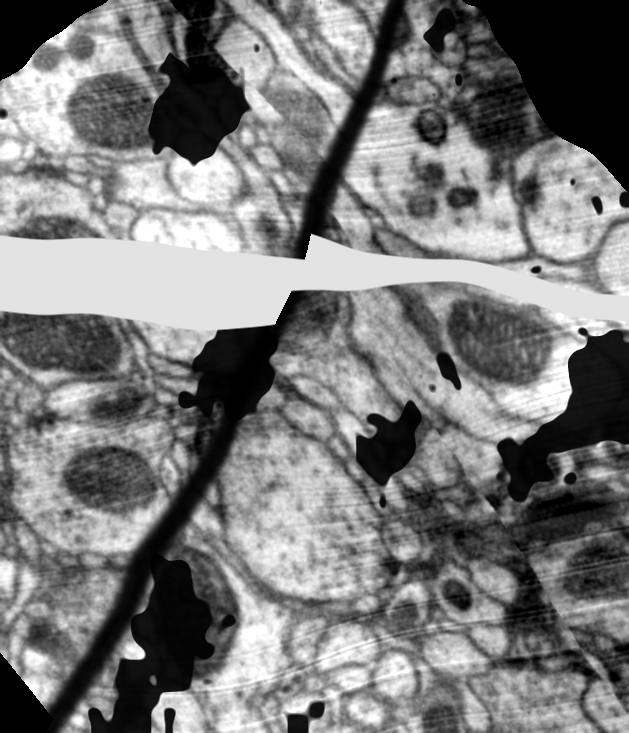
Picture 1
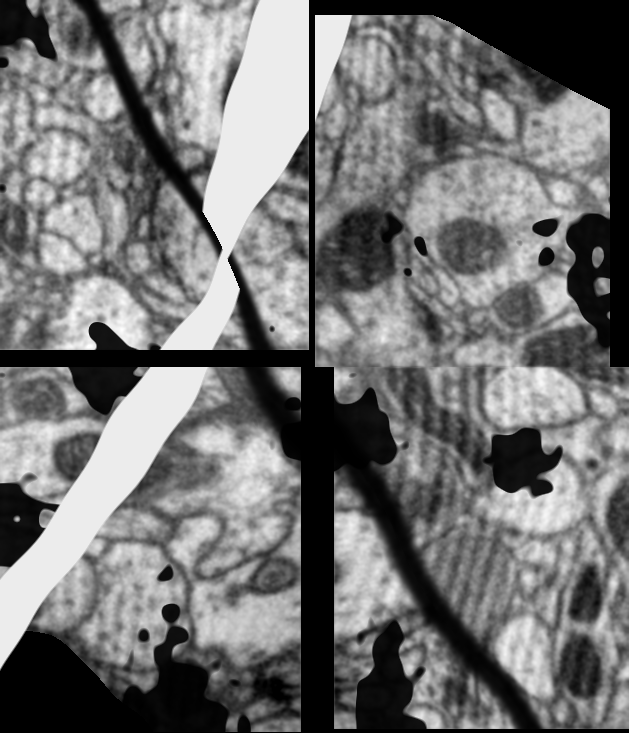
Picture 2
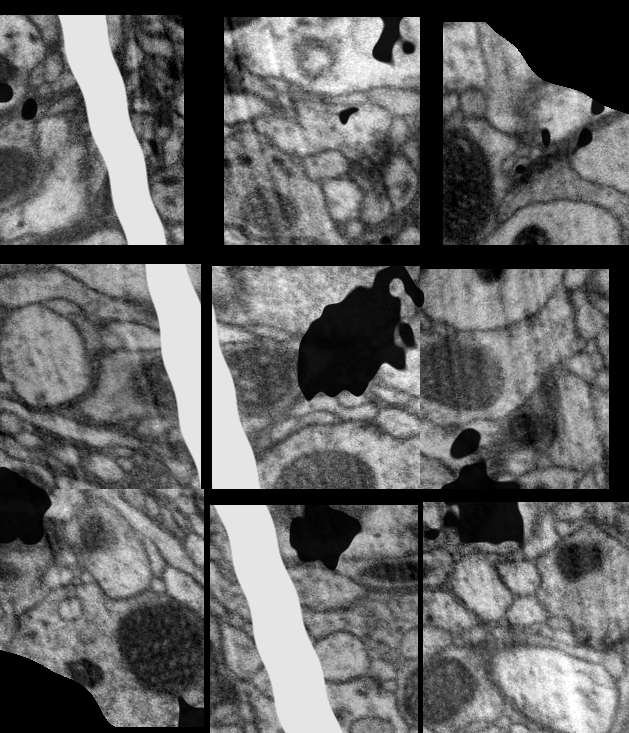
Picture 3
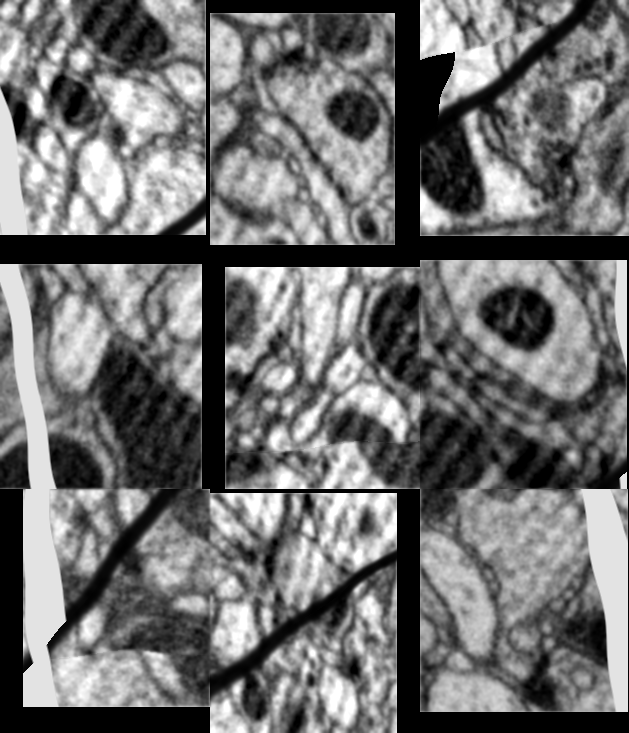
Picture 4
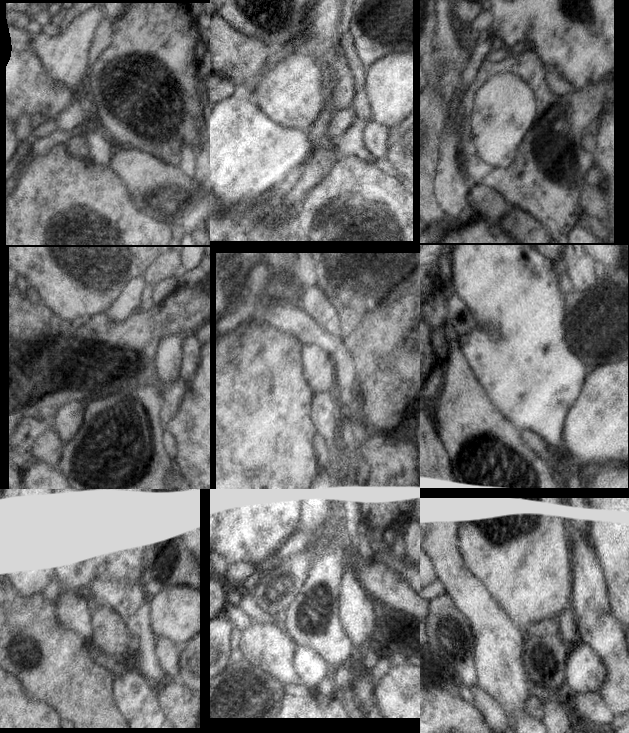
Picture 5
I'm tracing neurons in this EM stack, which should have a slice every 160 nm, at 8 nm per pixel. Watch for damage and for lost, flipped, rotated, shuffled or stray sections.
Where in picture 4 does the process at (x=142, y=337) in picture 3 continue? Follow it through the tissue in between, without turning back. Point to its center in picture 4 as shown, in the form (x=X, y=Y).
(x=161, y=667)

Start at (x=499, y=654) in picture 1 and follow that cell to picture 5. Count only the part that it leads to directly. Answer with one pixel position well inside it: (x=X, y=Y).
(x=311, y=669)

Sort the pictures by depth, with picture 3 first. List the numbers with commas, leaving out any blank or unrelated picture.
3, 4, 5, 1, 2

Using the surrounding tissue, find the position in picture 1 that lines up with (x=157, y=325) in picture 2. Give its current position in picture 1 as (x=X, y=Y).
(x=429, y=489)

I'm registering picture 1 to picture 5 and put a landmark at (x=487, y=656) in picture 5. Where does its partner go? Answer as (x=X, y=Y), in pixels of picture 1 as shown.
(x=579, y=469)

